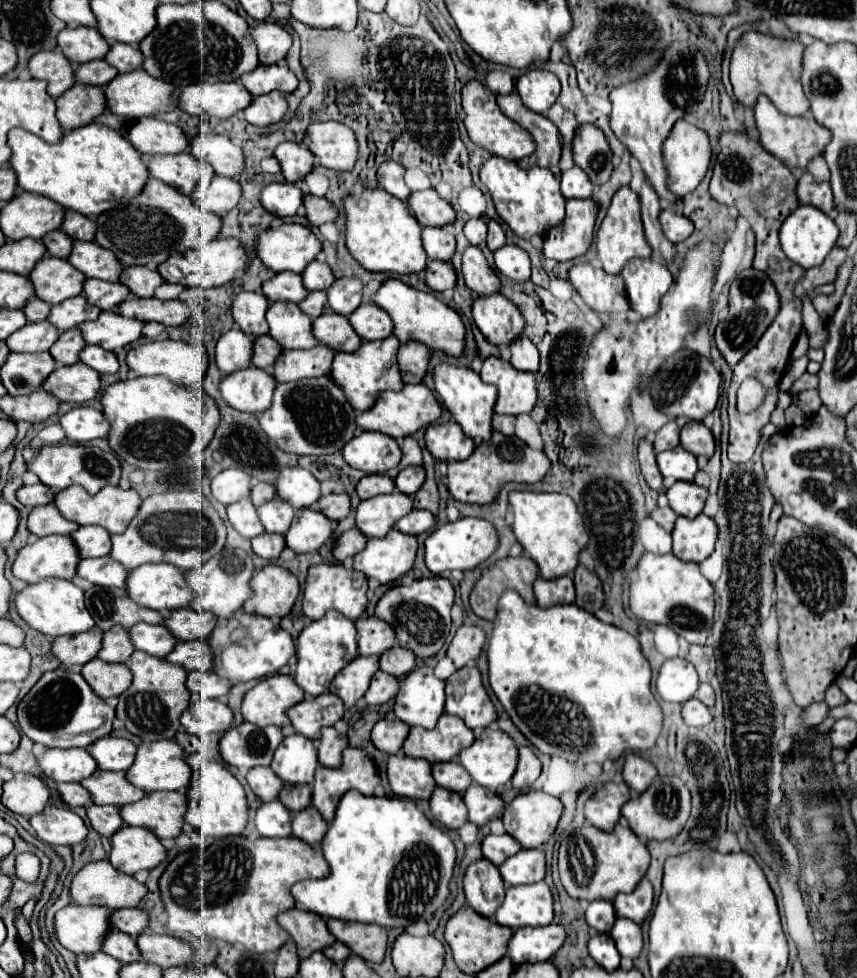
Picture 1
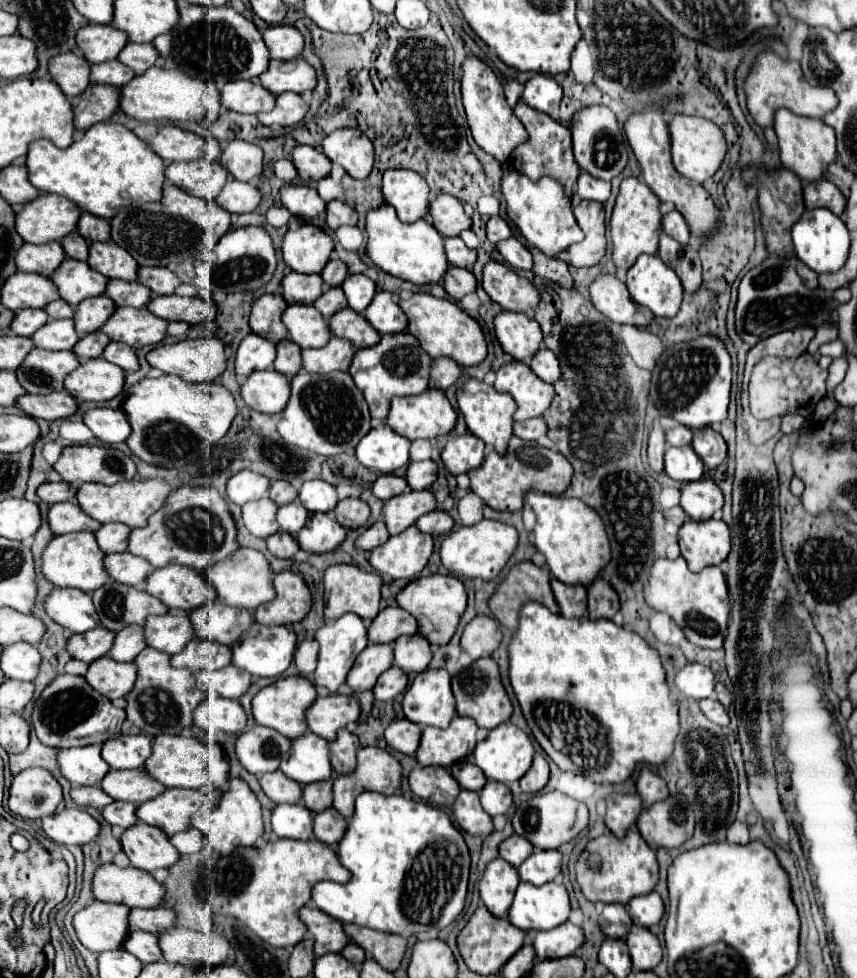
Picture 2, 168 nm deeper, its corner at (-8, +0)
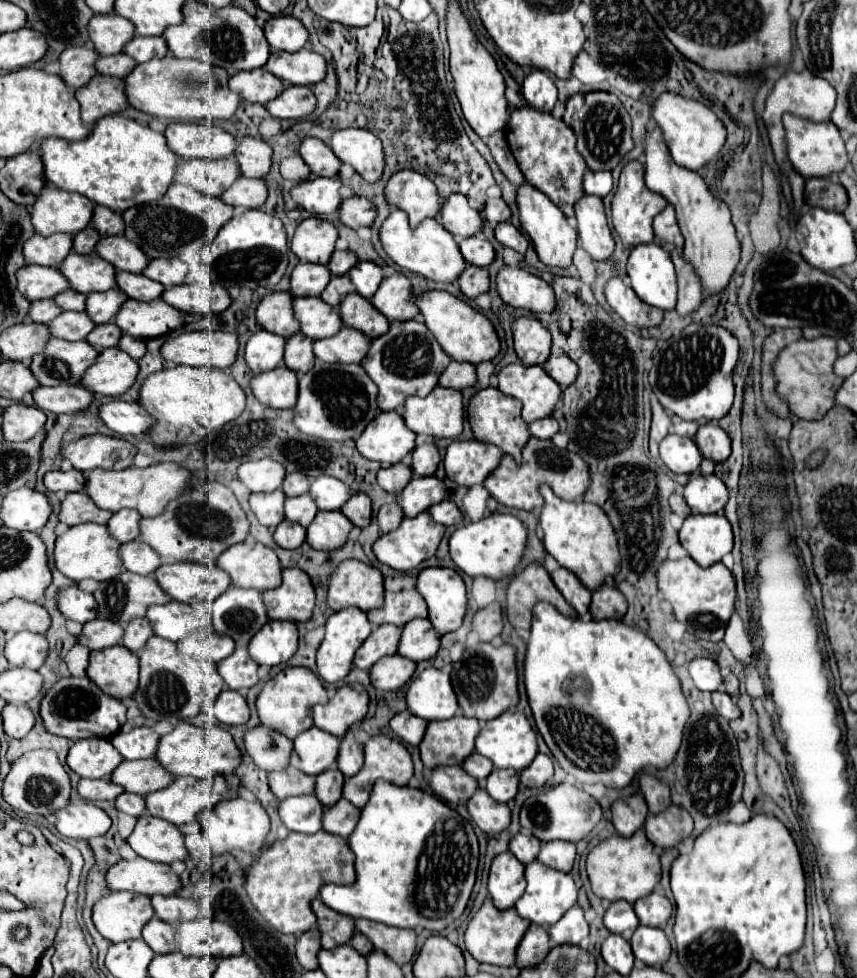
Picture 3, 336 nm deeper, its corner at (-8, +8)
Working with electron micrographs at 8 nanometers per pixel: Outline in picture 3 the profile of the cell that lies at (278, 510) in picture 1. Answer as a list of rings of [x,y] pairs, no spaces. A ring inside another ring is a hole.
[[[298,495],[298,497],[288,497],[284,505],[284,515],[288,521],[300,523],[302,527],[308,527],[310,521],[316,517],[318,509],[312,497],[308,495]]]

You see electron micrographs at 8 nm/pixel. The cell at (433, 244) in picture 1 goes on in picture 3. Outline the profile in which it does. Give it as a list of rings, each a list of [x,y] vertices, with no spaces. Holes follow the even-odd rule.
[[[468,237],[462,239],[458,243],[462,257],[466,259],[466,263],[470,265],[478,265],[478,267],[486,267],[492,259],[494,259],[494,249],[486,239],[478,239],[478,237]]]

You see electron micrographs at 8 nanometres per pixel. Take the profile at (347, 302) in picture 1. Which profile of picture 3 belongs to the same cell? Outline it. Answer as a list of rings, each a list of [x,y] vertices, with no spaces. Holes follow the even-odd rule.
[[[360,261],[350,269],[348,277],[352,279],[356,293],[360,293],[364,299],[372,299],[382,281],[382,269],[376,263]]]

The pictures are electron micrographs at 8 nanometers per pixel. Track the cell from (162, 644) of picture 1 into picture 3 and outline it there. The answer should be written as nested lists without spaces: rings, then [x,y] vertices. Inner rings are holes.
[[[170,601],[166,605],[150,605],[146,617],[158,637],[174,643],[186,637],[196,627],[194,609],[180,601]]]

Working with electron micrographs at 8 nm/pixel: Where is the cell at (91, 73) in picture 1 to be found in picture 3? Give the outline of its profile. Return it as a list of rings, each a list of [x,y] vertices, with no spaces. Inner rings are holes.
[[[116,53],[110,57],[98,57],[98,61],[96,61],[98,73],[120,77],[120,79],[124,79],[134,67],[136,67],[136,61],[132,57],[128,57],[126,53]]]

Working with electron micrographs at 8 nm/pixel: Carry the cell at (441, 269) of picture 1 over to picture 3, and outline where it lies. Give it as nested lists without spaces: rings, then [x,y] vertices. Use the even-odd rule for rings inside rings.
[[[468,265],[468,267],[464,269],[464,273],[458,277],[458,285],[460,285],[460,291],[462,291],[468,299],[474,299],[476,295],[488,291],[488,285],[490,285],[488,271],[486,271],[484,267]]]

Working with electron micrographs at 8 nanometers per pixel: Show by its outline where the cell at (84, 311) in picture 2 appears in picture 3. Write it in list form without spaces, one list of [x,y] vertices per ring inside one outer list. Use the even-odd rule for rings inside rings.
[[[116,287],[102,291],[102,293],[88,293],[86,295],[86,313],[96,325],[108,323],[108,321],[112,321],[112,317],[118,313],[118,309],[122,307],[122,303],[126,299],[128,297]]]

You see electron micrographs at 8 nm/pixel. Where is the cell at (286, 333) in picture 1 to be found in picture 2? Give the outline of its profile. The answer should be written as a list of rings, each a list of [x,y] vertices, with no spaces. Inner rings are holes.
[[[290,305],[284,311],[282,321],[288,327],[288,337],[302,349],[324,347],[332,337],[326,319],[314,305]]]

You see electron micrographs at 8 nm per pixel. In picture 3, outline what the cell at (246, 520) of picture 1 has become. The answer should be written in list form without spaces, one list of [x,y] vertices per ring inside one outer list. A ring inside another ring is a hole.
[[[282,489],[272,493],[256,493],[250,497],[250,509],[264,527],[274,529],[284,519],[284,499],[286,495]]]

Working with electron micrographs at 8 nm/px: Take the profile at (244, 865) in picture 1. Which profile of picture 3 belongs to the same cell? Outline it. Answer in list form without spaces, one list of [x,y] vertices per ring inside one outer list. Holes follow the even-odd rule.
[[[318,831],[316,835],[290,833],[284,841],[274,841],[266,853],[246,871],[244,889],[258,913],[280,933],[300,935],[316,923],[310,901],[318,897],[324,883],[348,885],[356,879],[354,857],[346,839]]]

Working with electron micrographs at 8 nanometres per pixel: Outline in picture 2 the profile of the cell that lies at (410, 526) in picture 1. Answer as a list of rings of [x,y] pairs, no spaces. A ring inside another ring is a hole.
[[[432,511],[424,517],[420,517],[416,521],[416,527],[422,531],[422,533],[430,533],[430,535],[444,535],[444,533],[450,533],[454,529],[454,519],[446,513],[446,511]]]

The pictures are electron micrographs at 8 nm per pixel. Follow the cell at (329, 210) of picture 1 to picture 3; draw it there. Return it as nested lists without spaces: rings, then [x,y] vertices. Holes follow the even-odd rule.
[[[348,197],[340,203],[340,221],[346,227],[370,227],[376,217],[374,205],[364,197]]]

